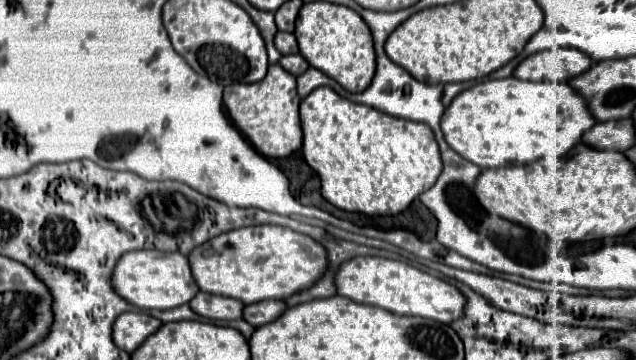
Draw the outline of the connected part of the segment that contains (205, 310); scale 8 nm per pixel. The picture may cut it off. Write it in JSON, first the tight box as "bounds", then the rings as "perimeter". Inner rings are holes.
{"bounds":[190,293,244,321],"perimeter":[[[196,293],[196,297],[190,301],[190,309],[206,319],[212,321],[232,321],[232,319],[242,319],[242,309],[244,303],[222,297],[222,295],[210,295],[210,293]]]}

